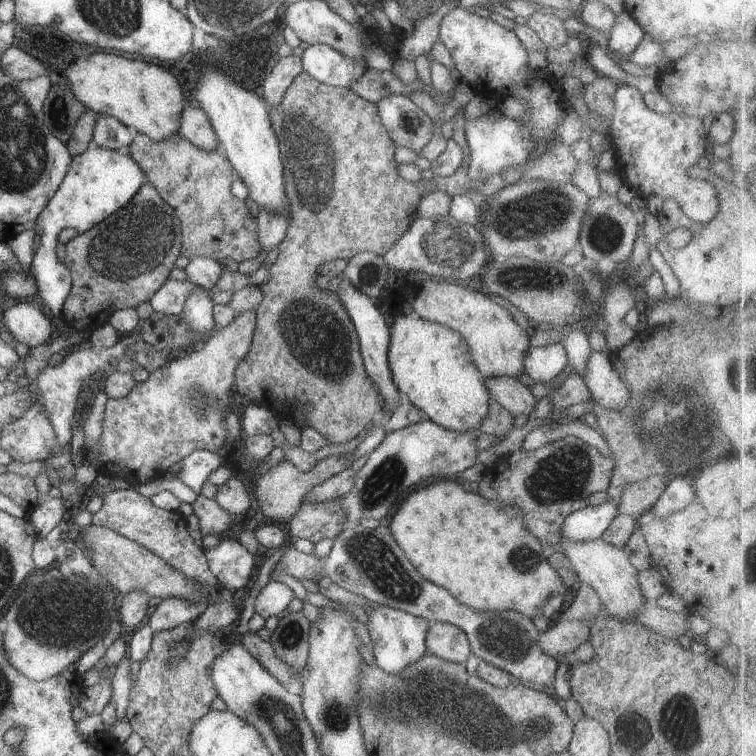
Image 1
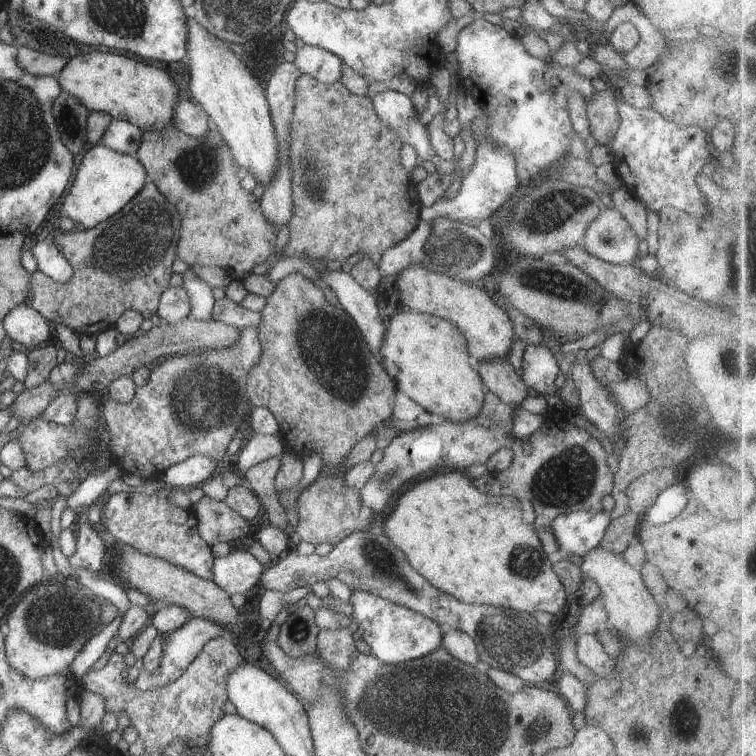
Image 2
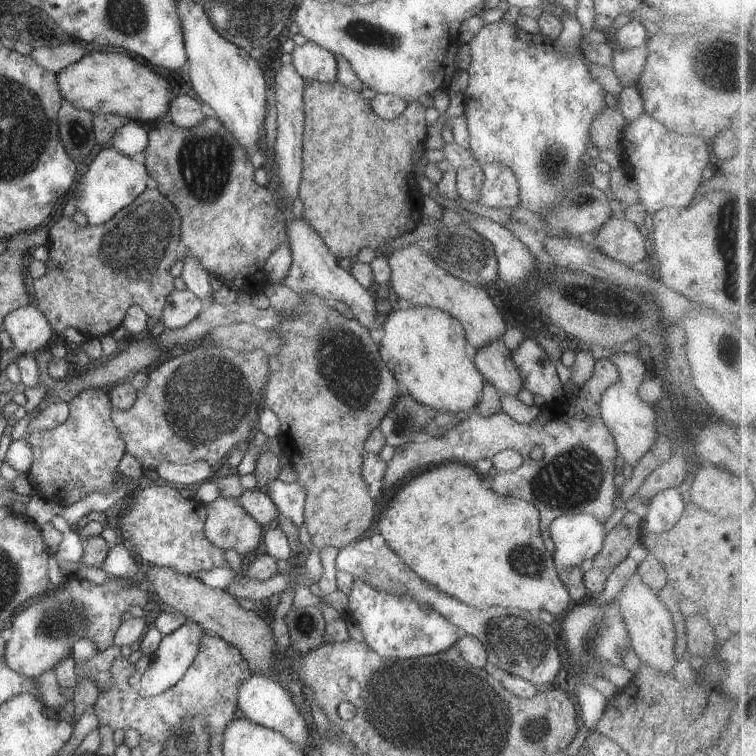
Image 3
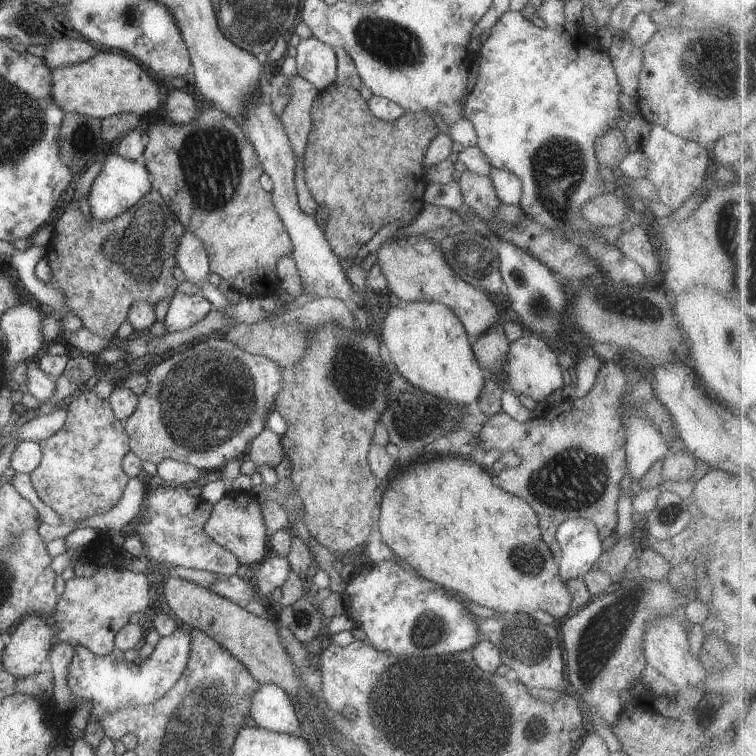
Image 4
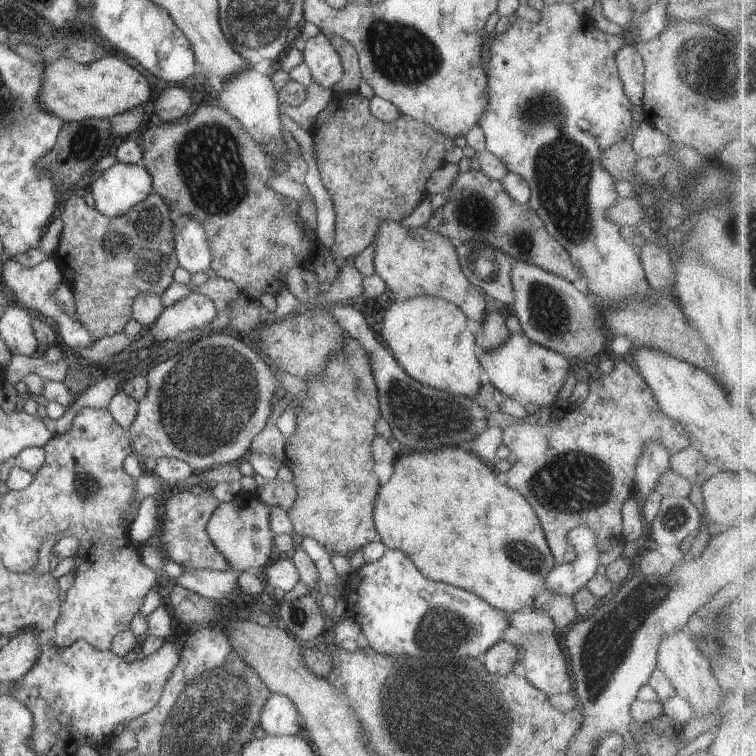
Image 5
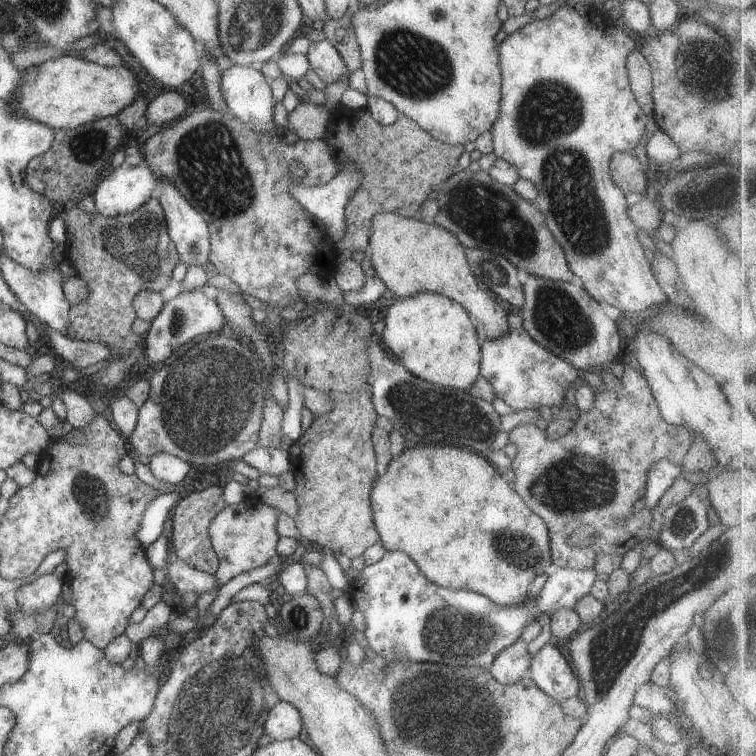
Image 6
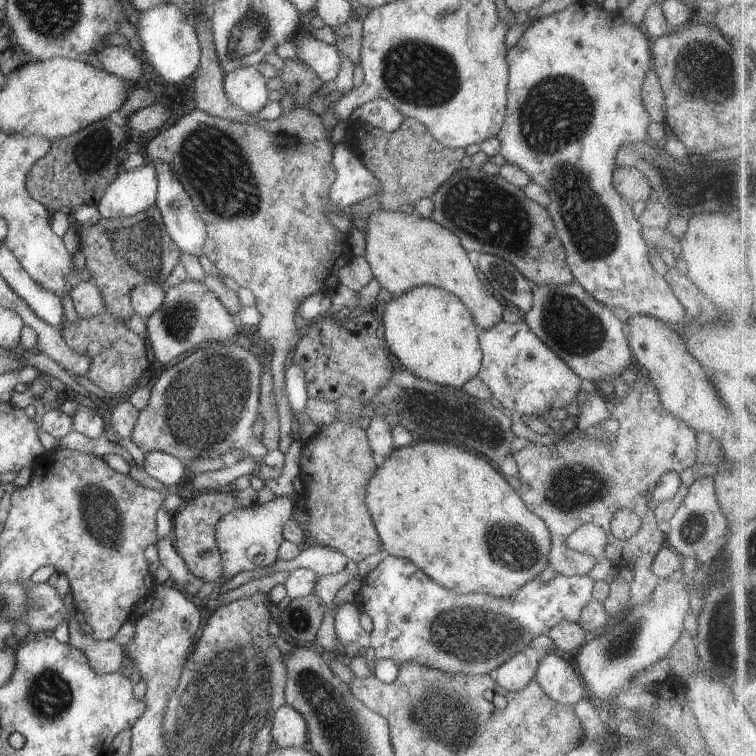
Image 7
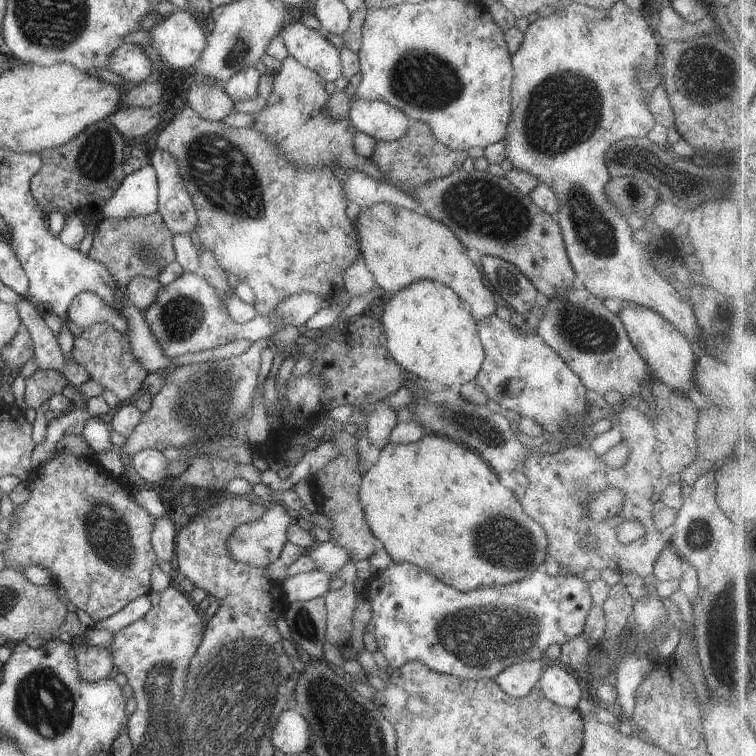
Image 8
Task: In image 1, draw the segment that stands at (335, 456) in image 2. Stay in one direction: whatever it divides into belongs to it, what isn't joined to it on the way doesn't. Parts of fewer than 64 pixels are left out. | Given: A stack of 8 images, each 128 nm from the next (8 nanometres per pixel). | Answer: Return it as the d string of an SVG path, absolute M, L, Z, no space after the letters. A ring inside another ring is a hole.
M304 70L286 90L282 104L270 110L270 118L284 166L290 219L284 240L275 249L272 267L269 269L270 280L259 285L264 298L255 310L257 327L250 352L244 360L240 360L236 371L237 395L250 405L270 406L276 414L291 420L301 429L312 426L328 443L339 445L349 440L356 442L361 432L371 426L384 408L380 394L376 392L366 372L355 326L342 306L339 295L316 285L316 268L331 259L350 260L359 252L373 252L383 256L408 233L416 218L414 214L420 199L434 191L446 192L451 197L478 192L487 200L495 192L518 181L540 179L556 184L571 183L579 164L570 145L557 140L548 146L542 156L530 158L522 166L506 168L500 174L489 174L484 180L466 176L467 167L461 166L447 177L408 182L396 172L394 150L397 146L380 120L379 107L354 94L352 89L318 82ZM298 408L304 412L304 420L294 420L294 412Z

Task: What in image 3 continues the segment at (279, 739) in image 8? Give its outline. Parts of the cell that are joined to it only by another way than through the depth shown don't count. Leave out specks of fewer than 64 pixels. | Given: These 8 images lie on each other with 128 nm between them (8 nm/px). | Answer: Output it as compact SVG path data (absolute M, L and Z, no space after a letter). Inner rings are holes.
M253 673L251 677L247 677L246 682L242 682L242 686L238 688L238 708L250 722L281 732L290 742L298 744L300 748L310 743L308 740L310 732L306 720L296 708L289 692L272 677L267 678L266 675L260 673Z

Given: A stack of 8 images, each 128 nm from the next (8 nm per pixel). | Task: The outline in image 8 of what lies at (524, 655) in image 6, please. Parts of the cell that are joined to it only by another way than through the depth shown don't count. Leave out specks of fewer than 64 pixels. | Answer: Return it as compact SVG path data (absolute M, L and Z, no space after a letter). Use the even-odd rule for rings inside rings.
M528 660L508 666L493 680L499 688L510 697L526 697L532 688L538 686L543 673L545 661Z

